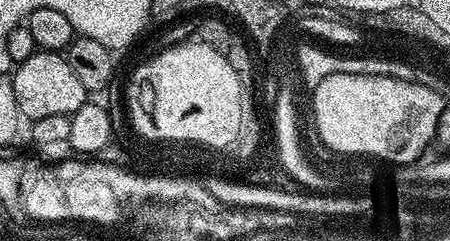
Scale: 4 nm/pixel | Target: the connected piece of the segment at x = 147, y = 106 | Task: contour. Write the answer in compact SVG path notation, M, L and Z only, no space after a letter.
M199 40L184 42L146 59L133 72L128 86L126 82L126 118L137 135L150 132L156 138L197 138L199 142L223 144L232 138L234 128L240 123L240 115L246 111L244 90L226 56L214 52L214 48Z

